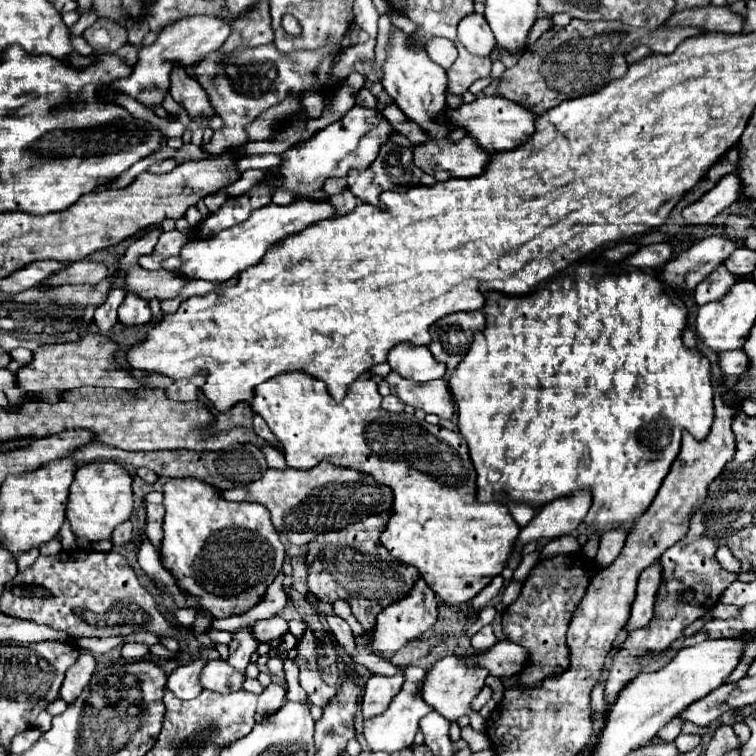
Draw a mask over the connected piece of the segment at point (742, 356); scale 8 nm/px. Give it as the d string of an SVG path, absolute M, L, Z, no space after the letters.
M742 349L720 353L720 369L724 375L740 375L748 369L748 355Z

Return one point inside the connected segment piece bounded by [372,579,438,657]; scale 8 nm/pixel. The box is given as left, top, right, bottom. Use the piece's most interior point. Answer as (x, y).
(402, 621)

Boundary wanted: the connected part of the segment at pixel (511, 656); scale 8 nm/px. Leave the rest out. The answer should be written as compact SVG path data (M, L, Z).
M498 641L488 653L466 655L468 667L484 667L494 677L518 677L530 663L528 651L512 641Z

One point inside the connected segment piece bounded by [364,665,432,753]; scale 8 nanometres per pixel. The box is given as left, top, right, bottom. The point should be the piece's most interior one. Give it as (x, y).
(394, 729)

